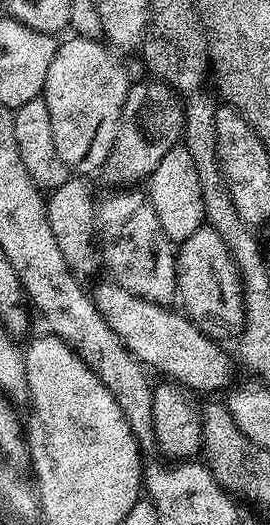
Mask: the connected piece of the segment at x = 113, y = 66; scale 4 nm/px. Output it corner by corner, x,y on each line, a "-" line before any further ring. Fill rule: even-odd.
69,37
58,46
45,74
43,98
55,153
70,172
81,177
92,176
93,170
94,174
105,166
105,158
113,151
113,142
117,139
117,126
121,124
121,110
131,78
116,57
104,42

